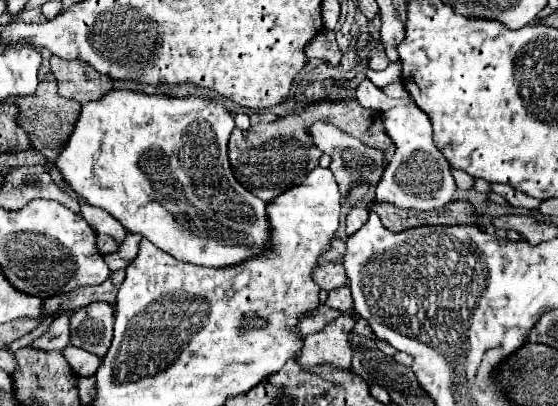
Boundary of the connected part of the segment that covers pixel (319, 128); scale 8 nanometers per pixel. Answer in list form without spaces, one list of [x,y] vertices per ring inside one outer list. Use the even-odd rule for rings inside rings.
[[[325,122],[311,124],[309,126],[309,134],[311,134],[315,146],[323,154],[329,154],[333,158],[331,170],[333,170],[333,176],[335,176],[335,180],[339,184],[341,194],[347,194],[351,190],[351,186],[355,186],[359,182],[367,182],[367,184],[377,184],[379,182],[379,178],[381,178],[381,174],[385,170],[385,160],[383,160],[383,152],[381,150],[365,146],[359,140],[355,140],[353,136],[341,132],[337,126],[325,124]]]

